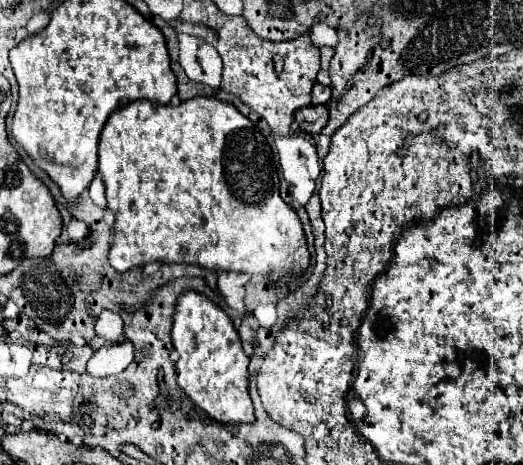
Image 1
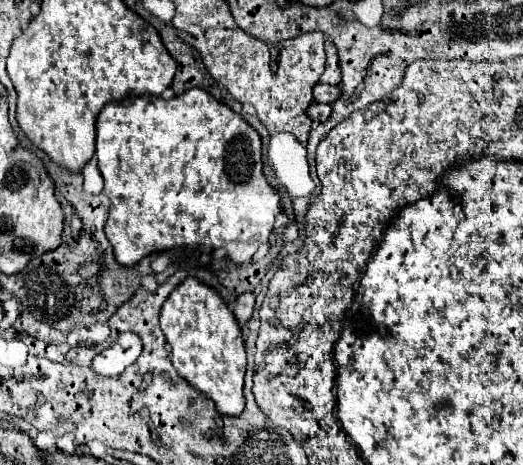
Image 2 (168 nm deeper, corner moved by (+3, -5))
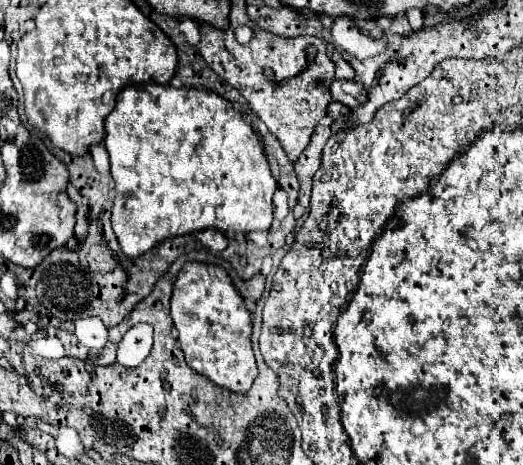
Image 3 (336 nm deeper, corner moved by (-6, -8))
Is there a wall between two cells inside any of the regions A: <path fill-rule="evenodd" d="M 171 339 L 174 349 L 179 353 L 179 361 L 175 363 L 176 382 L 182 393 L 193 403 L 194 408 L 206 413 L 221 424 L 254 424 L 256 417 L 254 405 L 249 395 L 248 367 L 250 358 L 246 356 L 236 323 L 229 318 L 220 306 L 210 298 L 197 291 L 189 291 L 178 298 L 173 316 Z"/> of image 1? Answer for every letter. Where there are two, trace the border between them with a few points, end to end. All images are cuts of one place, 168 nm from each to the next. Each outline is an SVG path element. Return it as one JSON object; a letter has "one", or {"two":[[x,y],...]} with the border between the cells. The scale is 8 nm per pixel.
{"A":"one"}

